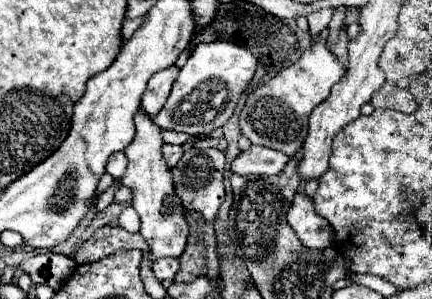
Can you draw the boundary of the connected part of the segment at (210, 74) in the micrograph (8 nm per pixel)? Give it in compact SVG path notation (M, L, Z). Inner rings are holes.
M232 42L198 44L186 66L180 70L180 76L172 86L170 98L154 122L160 128L186 134L210 134L212 130L222 128L234 114L242 92L252 82L256 64L258 60L256 56L250 56L248 48L240 48Z

